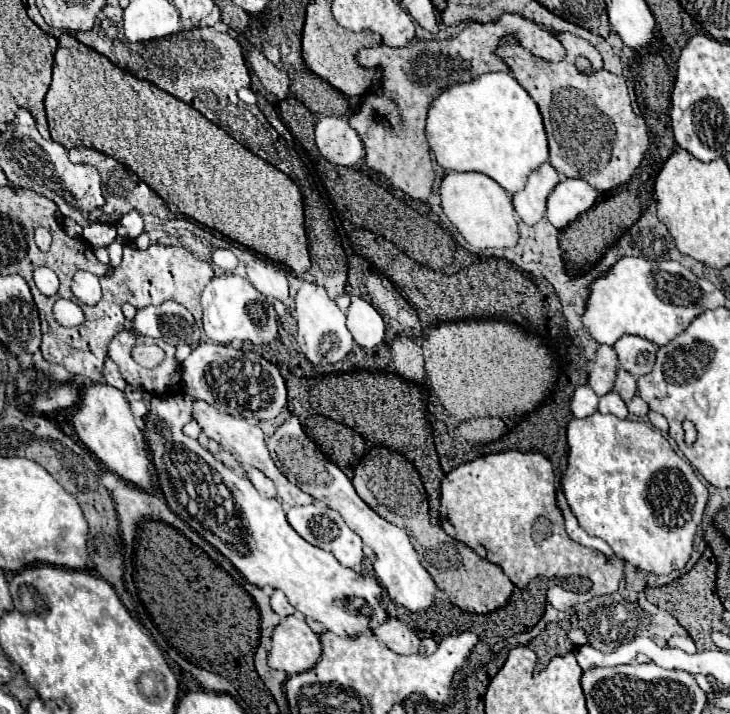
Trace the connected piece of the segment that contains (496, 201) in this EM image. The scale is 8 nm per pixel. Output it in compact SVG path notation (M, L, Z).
M450 172L440 184L442 210L458 232L476 248L512 248L518 244L518 220L510 194L480 172Z

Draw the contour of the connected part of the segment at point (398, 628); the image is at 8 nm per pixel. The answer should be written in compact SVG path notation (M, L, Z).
M388 618L384 626L374 630L374 636L396 654L418 654L420 638L402 622Z

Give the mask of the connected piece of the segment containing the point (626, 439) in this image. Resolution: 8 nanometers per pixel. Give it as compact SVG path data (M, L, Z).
M592 414L584 420L568 424L568 470L562 478L562 490L578 524L590 534L606 540L612 550L642 572L670 574L682 570L692 554L694 534L702 522L708 502L708 490L694 468L684 462L670 446L670 442L648 422L620 420L610 414Z

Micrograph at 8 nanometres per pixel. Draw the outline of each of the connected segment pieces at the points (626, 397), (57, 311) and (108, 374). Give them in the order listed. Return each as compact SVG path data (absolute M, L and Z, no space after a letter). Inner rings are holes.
M618 370L618 376L616 376L616 382L614 382L614 390L622 396L624 402L630 402L636 392L638 392L638 384L636 384L636 376L628 374L626 370Z
M58 300L54 304L54 318L60 326L64 328L74 328L74 326L80 326L84 322L84 312L78 304L70 302L70 300Z
M110 358L106 360L106 366L104 366L104 382L114 386L114 388L118 388L118 390L124 390L124 386L126 386L124 378L118 372L118 366Z

